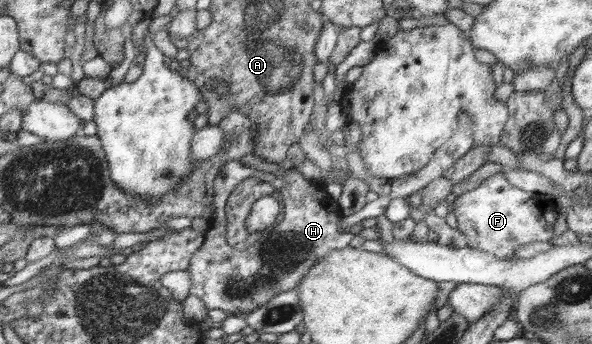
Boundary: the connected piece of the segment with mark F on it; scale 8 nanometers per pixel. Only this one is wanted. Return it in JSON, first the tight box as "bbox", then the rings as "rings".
{"bbox":[453,170,558,261],"rings":[[[503,170],[486,178],[473,190],[457,196],[453,214],[457,220],[456,230],[467,240],[468,248],[478,249],[501,261],[514,260],[519,246],[533,242],[552,240],[558,211],[549,197],[525,192],[515,187],[503,174]]]}

